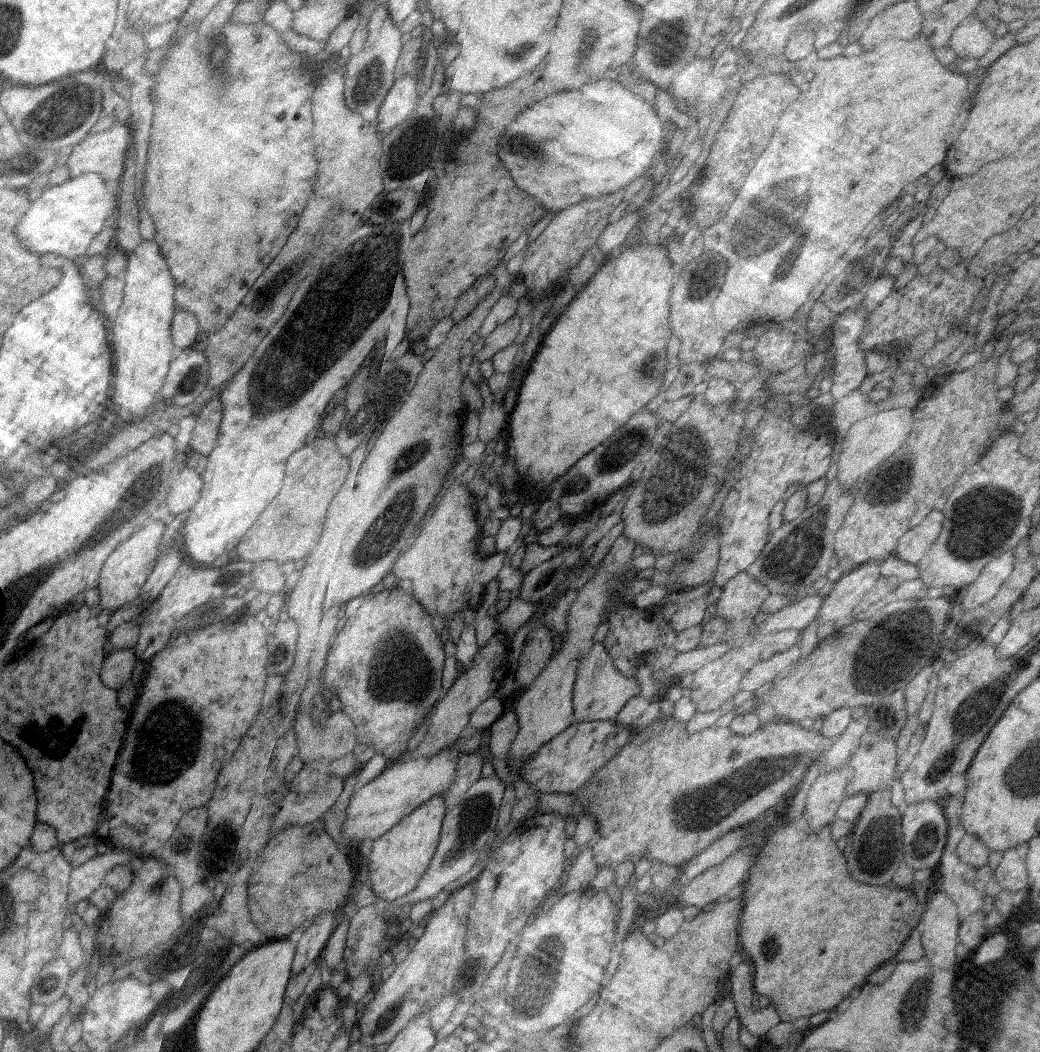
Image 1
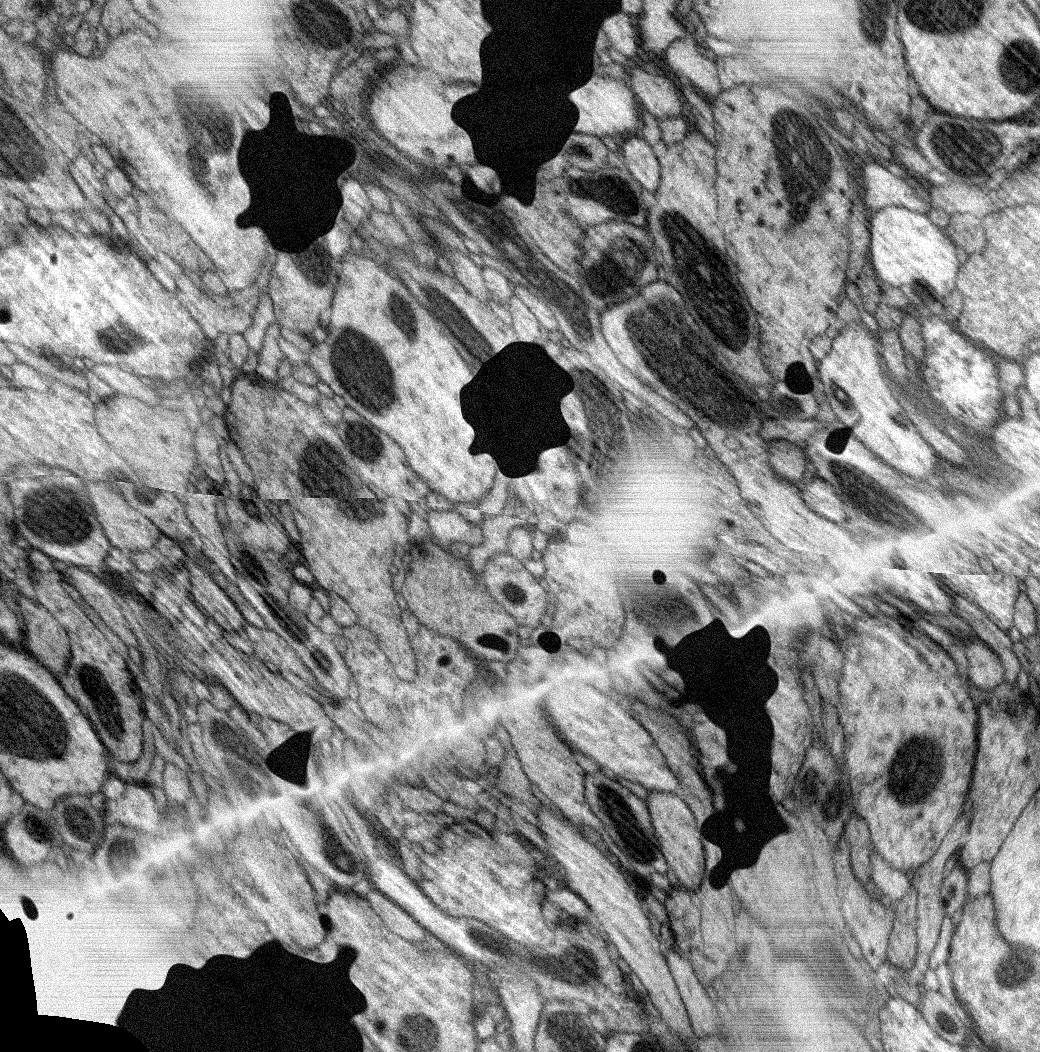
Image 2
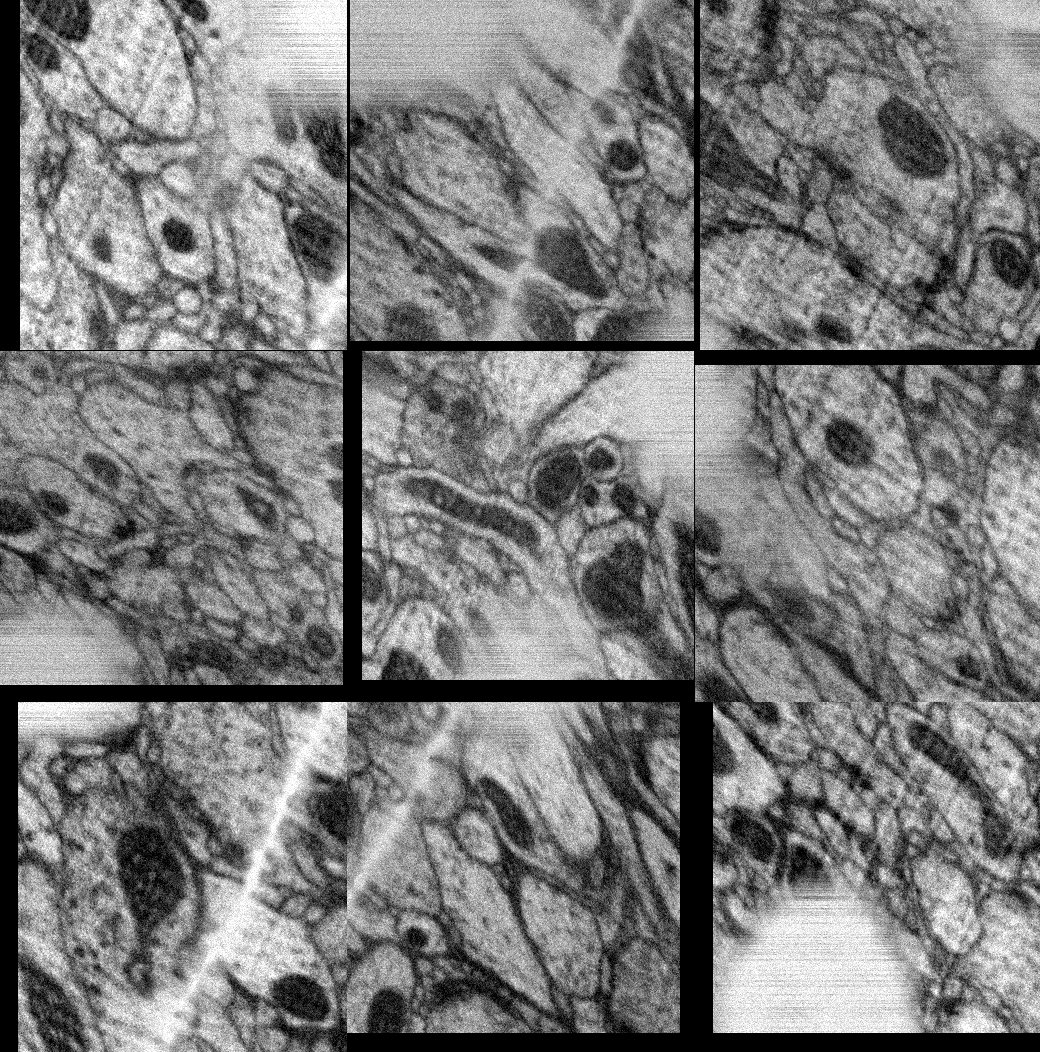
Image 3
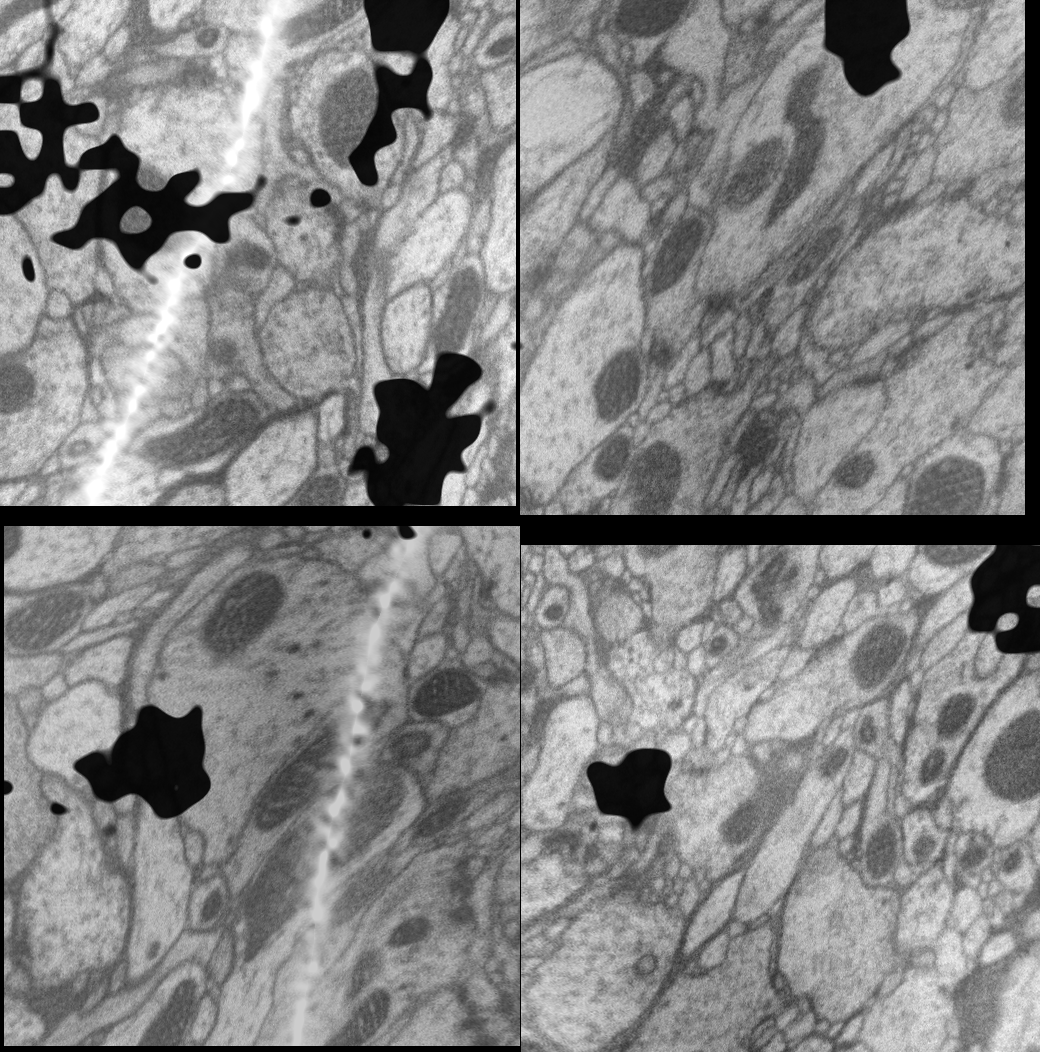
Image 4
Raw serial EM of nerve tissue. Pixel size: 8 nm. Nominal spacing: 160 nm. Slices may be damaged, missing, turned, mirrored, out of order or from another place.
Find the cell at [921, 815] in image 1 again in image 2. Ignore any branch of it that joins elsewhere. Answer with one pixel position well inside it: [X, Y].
[139, 808]

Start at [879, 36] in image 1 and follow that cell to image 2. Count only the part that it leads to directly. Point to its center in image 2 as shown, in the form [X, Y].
[118, 16]

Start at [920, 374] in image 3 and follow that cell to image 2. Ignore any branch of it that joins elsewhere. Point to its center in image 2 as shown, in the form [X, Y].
[985, 631]

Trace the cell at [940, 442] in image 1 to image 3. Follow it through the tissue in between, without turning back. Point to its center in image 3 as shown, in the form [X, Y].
[50, 425]

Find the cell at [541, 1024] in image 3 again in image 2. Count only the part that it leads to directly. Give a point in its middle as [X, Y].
[986, 672]

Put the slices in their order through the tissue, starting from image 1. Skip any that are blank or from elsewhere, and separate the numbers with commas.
1, 4, 2, 3

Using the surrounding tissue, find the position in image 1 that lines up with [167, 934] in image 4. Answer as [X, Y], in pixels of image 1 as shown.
[145, 400]

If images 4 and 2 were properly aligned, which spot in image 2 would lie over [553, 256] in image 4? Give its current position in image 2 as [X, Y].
[419, 243]

